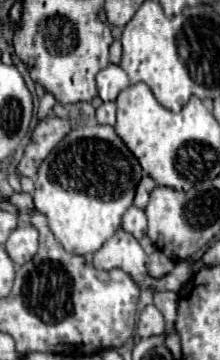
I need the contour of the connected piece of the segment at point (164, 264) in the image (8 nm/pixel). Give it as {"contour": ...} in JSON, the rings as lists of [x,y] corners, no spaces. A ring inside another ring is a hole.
{"contour":[[[156,250],[156,252],[152,252],[148,256],[146,268],[148,268],[148,276],[160,278],[160,276],[166,276],[174,268],[174,260],[168,258],[168,256],[164,256],[160,250]]]}

